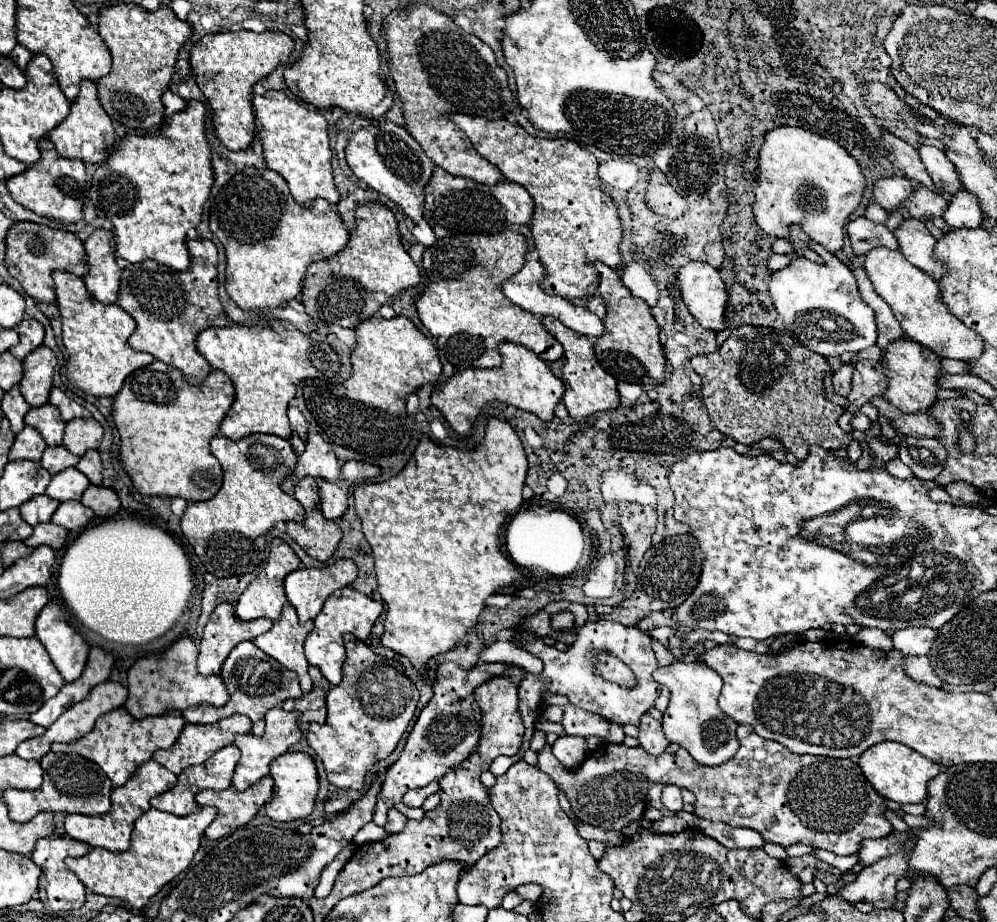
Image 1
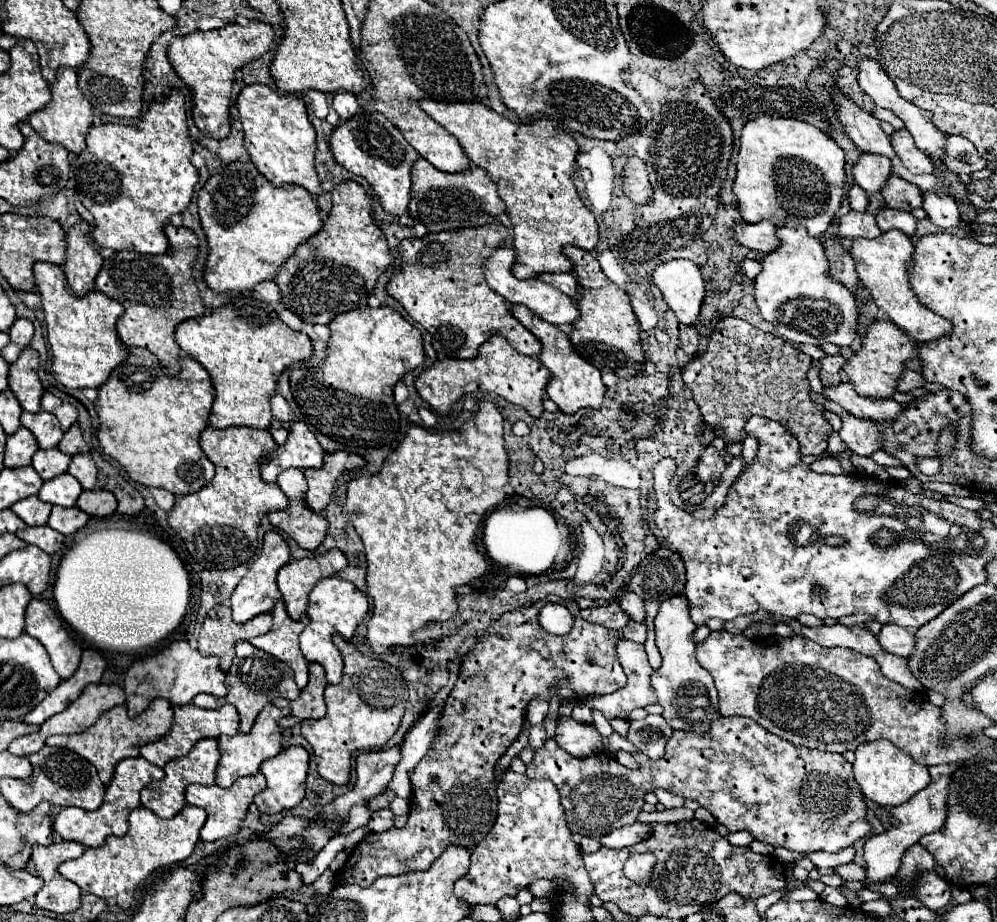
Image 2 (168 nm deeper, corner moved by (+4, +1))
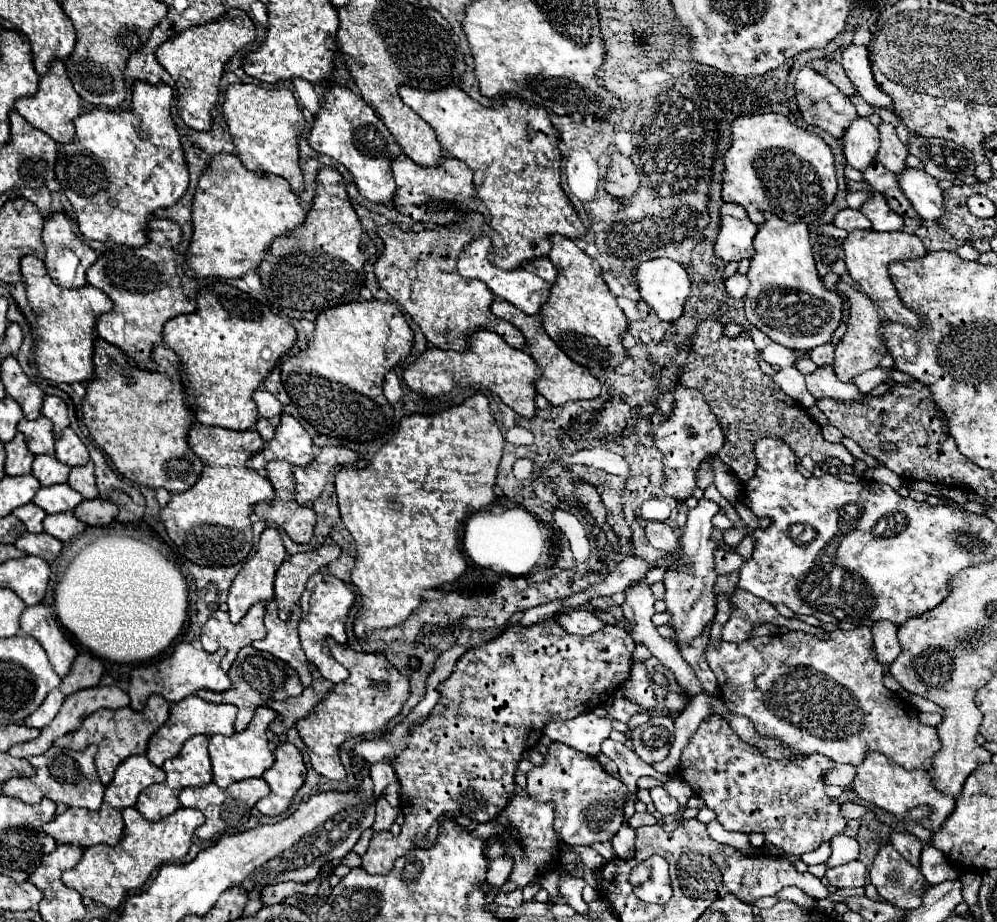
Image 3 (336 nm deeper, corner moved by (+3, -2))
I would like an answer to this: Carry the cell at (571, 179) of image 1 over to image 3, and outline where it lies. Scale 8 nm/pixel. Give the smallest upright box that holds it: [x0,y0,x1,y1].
[398,85,586,271]

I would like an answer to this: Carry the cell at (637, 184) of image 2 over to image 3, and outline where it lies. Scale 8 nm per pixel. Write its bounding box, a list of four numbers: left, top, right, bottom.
[604,153,638,197]

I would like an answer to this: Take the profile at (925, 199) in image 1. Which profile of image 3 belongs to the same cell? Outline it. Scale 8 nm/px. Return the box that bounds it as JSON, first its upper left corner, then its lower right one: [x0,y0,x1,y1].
[862,161,920,219]

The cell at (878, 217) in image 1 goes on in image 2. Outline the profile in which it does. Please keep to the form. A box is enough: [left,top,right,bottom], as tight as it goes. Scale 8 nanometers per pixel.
[849,184,869,212]

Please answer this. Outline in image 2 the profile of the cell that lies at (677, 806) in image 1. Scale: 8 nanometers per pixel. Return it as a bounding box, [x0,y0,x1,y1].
[655,788,683,808]

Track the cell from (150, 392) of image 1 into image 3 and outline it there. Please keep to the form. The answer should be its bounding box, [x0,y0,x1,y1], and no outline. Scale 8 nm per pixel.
[82,337,202,493]

